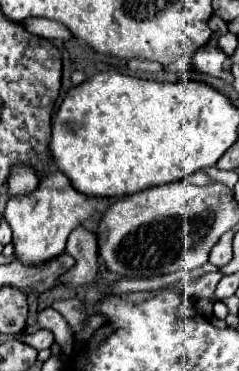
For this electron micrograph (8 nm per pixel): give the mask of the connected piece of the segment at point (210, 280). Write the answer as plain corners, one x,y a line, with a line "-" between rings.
212,272
212,274
206,274
206,276
200,276
198,282
194,282
194,294
196,298
212,298
216,288
216,282
222,278
220,272

